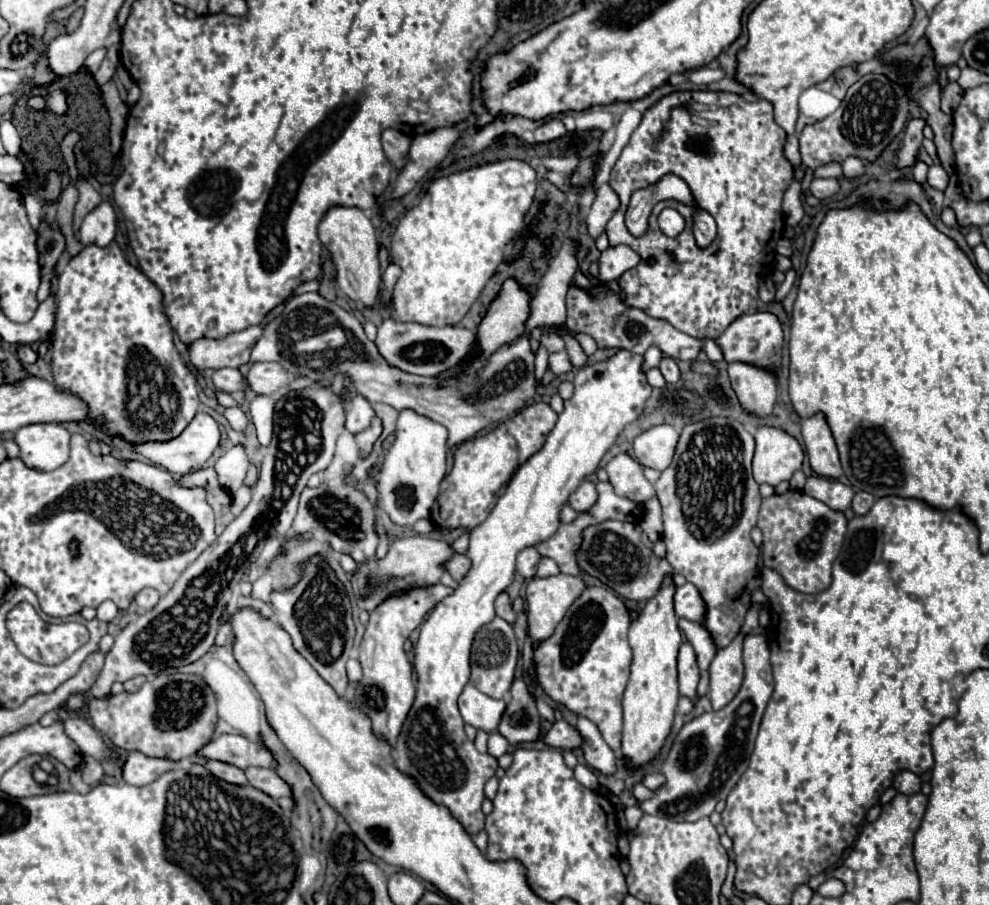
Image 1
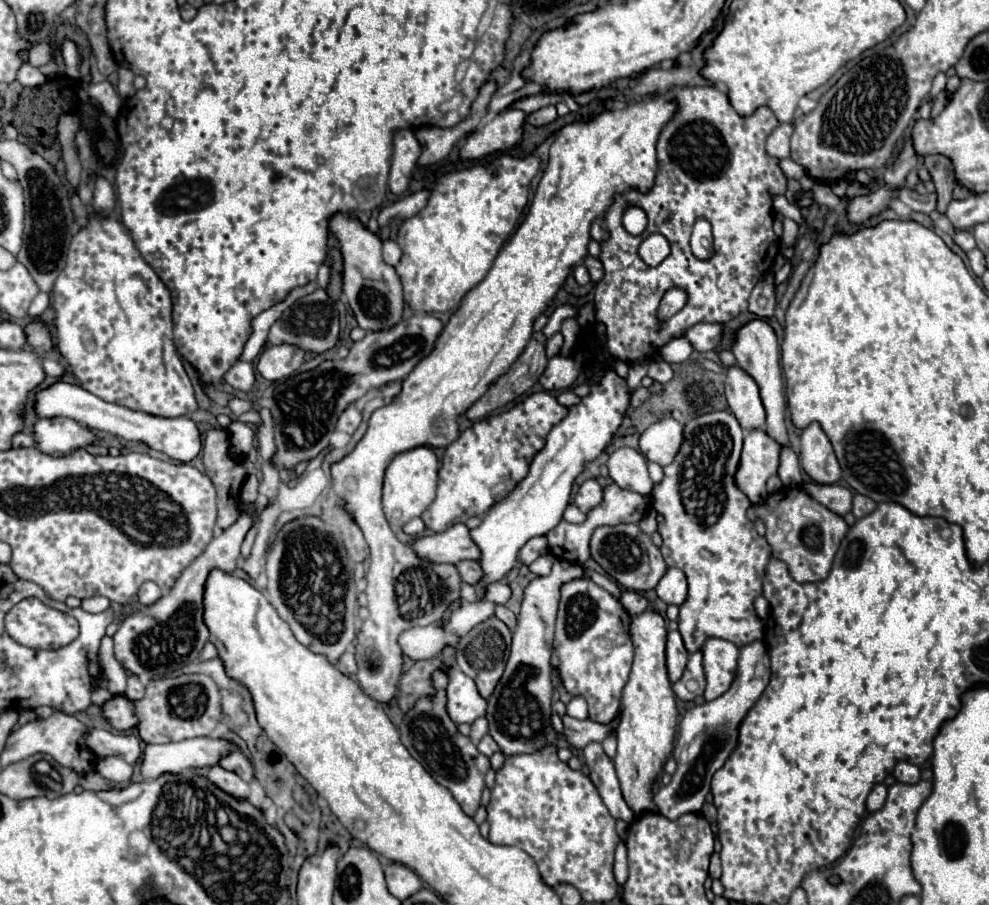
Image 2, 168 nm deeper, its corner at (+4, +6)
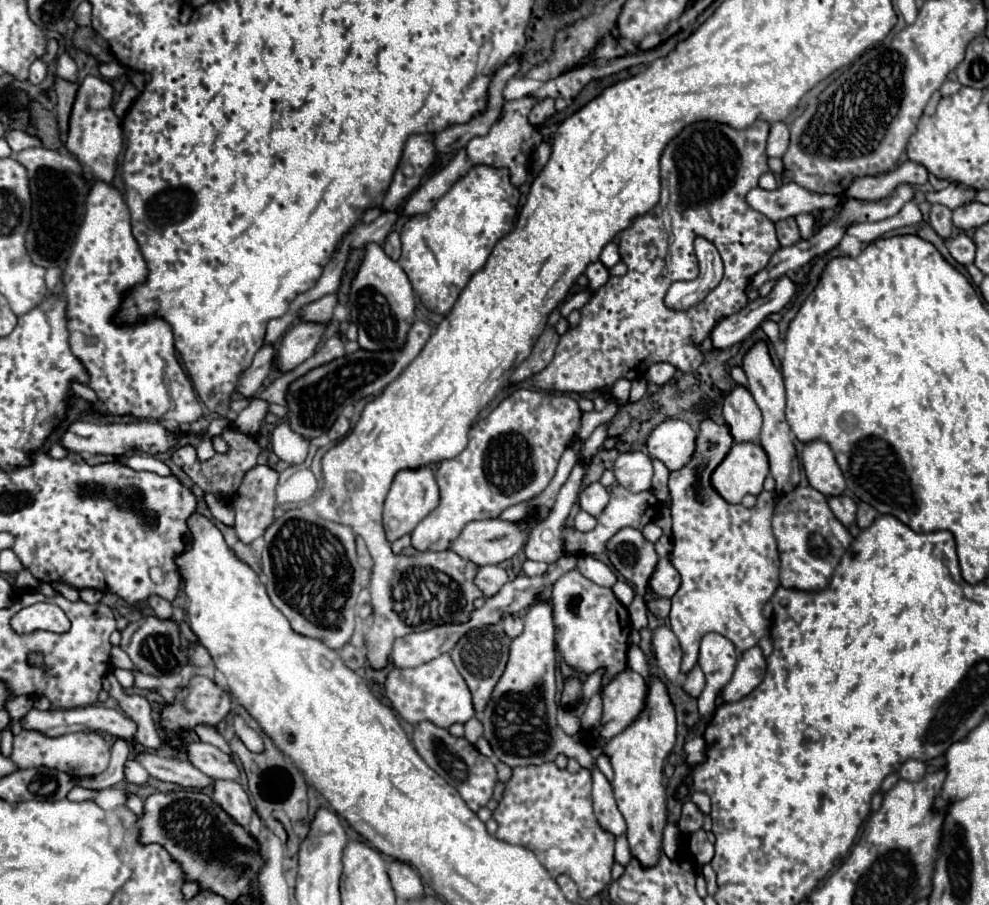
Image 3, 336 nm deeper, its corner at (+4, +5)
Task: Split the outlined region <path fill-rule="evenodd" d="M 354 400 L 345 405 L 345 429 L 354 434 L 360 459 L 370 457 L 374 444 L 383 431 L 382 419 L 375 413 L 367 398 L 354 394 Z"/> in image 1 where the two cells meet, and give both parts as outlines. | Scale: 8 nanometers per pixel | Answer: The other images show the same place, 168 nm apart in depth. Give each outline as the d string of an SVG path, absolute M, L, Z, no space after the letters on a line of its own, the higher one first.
M354 394L354 400L345 405L345 429L352 434L358 434L370 427L372 419L377 415L373 405L367 398Z
M376 415L372 419L370 427L366 427L366 430L358 432L358 434L354 434L354 440L356 440L356 444L358 445L357 447L360 459L370 457L370 453L373 450L372 448L374 448L375 442L378 441L380 435L382 435L382 431L382 419L378 415Z

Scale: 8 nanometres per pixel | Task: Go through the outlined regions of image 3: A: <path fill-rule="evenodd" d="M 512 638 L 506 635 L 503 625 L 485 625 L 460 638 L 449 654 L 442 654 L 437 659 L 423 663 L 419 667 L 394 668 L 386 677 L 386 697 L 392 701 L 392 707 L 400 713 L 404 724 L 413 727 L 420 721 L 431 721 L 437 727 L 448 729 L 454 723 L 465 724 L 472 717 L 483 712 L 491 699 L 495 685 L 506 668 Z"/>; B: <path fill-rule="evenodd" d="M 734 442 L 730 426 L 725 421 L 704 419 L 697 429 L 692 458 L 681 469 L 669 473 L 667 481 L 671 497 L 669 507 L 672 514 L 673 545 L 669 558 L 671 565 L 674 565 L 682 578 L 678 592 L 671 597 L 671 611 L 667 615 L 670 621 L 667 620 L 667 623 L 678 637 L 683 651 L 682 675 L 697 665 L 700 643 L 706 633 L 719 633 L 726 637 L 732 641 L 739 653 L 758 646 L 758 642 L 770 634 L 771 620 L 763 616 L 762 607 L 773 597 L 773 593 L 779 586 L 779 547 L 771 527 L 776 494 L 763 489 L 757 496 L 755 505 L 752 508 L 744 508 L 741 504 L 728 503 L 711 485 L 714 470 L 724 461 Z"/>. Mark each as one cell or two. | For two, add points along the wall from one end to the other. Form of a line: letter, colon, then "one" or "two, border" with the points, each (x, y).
A: two, border (449, 654), (470, 691), (470, 699), (477, 713)
B: one

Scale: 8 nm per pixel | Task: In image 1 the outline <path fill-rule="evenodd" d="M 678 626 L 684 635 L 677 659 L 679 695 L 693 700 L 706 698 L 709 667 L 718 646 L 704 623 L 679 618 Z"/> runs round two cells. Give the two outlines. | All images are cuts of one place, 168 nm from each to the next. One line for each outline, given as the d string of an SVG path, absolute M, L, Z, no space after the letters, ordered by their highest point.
M679 618L678 626L684 635L684 640L690 642L696 653L701 674L697 688L697 699L706 698L709 687L709 667L716 655L718 646L716 646L712 634L704 626L704 623L691 622L690 620L685 620L685 618Z
M684 640L680 645L678 659L679 695L688 699L697 700L697 688L700 683L700 670L694 647Z

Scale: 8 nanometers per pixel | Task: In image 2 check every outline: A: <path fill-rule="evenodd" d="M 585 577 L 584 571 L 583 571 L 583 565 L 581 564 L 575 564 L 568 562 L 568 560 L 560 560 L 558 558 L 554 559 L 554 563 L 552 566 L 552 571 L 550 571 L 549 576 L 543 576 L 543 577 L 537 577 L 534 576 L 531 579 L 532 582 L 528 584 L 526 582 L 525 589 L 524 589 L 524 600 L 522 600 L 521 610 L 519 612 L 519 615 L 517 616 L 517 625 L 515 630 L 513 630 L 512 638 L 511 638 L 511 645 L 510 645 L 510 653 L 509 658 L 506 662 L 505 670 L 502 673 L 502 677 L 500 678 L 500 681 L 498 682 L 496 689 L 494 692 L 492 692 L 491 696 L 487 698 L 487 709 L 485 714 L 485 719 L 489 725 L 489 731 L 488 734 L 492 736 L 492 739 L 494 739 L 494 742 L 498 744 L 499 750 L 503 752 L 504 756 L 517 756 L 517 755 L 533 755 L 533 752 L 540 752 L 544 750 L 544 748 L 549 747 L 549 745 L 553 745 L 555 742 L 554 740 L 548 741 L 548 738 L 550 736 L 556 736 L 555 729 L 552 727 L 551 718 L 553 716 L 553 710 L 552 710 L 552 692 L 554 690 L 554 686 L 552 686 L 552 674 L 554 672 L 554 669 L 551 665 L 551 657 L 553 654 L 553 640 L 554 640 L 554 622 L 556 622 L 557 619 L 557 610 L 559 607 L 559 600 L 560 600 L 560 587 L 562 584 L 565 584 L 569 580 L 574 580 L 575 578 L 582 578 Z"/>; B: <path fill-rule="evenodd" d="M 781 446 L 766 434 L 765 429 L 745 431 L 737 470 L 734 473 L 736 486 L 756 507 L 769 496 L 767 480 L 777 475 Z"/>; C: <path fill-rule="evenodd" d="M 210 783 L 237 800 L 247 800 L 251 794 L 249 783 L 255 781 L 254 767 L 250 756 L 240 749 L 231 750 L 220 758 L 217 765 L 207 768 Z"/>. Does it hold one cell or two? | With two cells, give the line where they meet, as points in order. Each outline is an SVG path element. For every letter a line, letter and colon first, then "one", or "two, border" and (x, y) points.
A: one
B: one
C: two, border (216, 765), (233, 771), (249, 782)

